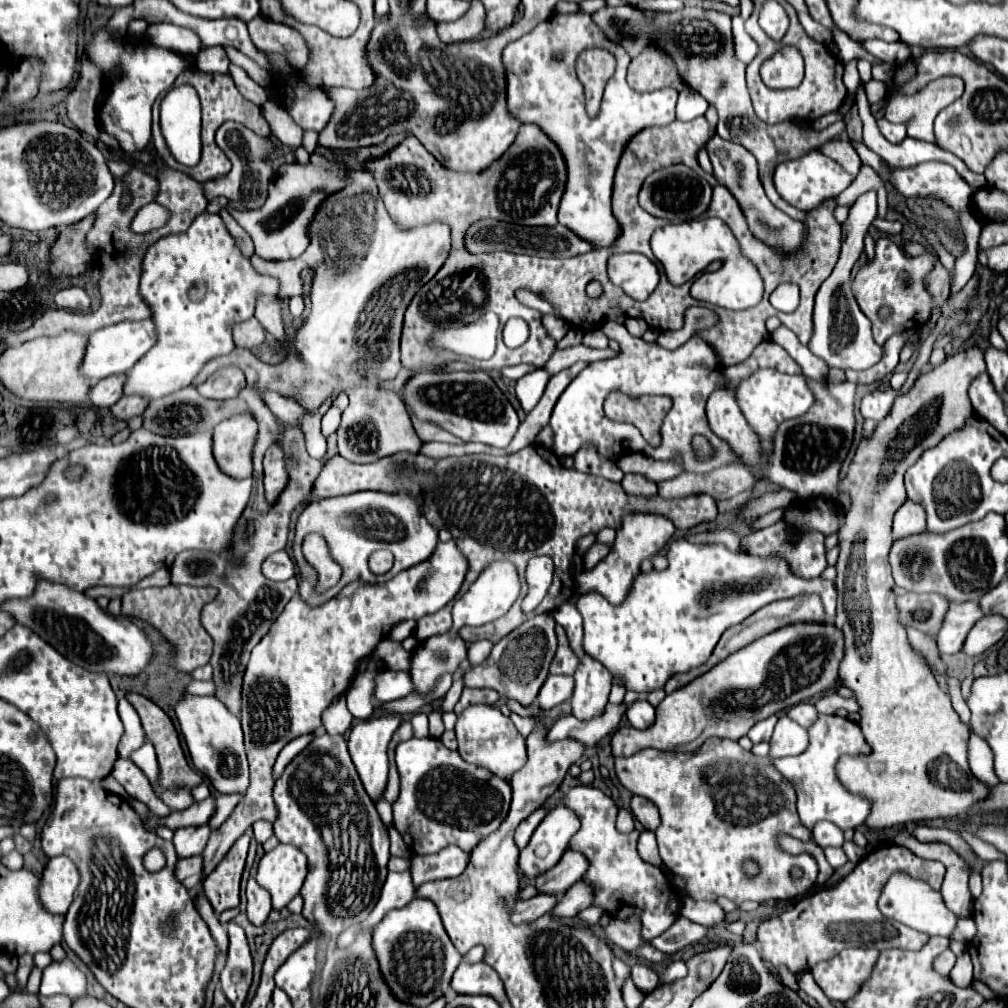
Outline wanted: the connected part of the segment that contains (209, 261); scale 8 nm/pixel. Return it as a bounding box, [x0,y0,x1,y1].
[124,215,278,399]

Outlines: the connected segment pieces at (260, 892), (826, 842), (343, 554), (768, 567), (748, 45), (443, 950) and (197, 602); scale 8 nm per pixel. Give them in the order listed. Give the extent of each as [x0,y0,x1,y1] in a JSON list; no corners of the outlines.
[[246,875,272,927],[812,821,844,849],[294,491,438,607],[578,539,836,693],[732,15,758,63],[374,897,462,1007],[122,585,216,671]]

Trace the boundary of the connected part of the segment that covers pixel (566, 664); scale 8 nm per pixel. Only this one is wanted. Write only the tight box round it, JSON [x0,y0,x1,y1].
[550,625,578,675]

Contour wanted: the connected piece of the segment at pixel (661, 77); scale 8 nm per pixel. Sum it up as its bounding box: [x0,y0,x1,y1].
[628,46,686,91]

